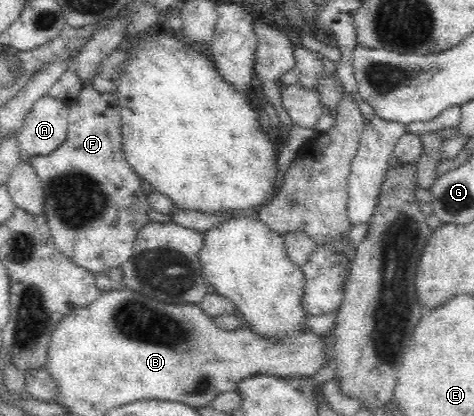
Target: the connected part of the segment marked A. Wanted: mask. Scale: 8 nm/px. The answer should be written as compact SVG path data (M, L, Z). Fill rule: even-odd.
M51 96L38 99L16 132L20 151L25 157L49 155L65 140L68 133L69 108Z

